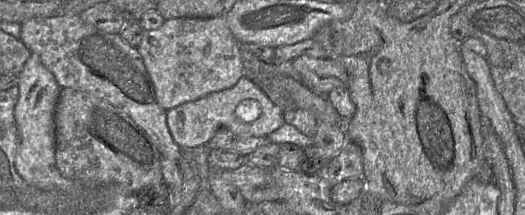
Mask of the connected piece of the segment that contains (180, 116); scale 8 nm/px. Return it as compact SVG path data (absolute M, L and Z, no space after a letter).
M243 76L230 89L210 93L166 112L172 138L181 149L205 146L221 128L239 136L264 137L285 123L282 110L251 80Z

